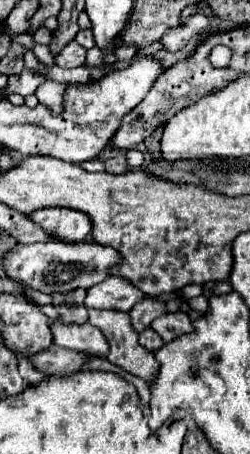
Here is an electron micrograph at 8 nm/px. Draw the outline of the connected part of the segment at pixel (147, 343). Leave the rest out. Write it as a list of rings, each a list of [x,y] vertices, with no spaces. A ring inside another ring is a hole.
[[[147,328],[143,334],[139,334],[139,344],[143,344],[143,348],[147,348],[149,352],[157,352],[163,346],[163,340],[159,338],[159,334],[155,334],[155,330]]]

